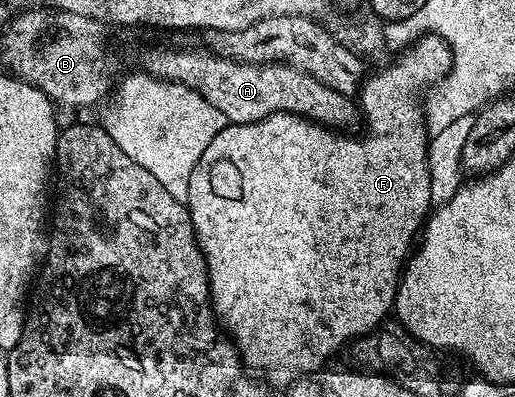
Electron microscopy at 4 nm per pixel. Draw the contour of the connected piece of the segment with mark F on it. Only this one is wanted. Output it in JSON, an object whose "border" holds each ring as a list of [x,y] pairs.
{"border":[[[423,35],[423,37],[416,40],[411,47],[405,47],[403,51],[399,52],[395,57],[392,57],[392,60],[388,63],[388,67],[382,68],[381,71],[374,72],[373,75],[371,72],[371,74],[365,78],[358,92],[358,107],[359,110],[363,112],[362,119],[368,122],[368,128],[365,129],[364,135],[337,133],[333,128],[325,127],[323,123],[314,123],[302,118],[300,115],[291,115],[285,111],[275,111],[270,117],[266,117],[262,121],[254,121],[253,123],[228,123],[216,134],[214,141],[210,141],[210,145],[206,145],[206,150],[202,153],[202,157],[198,157],[198,165],[194,165],[194,173],[190,173],[190,189],[188,190],[186,206],[192,218],[192,228],[196,234],[196,240],[202,249],[204,260],[208,263],[208,282],[212,289],[212,310],[216,312],[217,320],[226,328],[227,334],[234,340],[236,350],[239,351],[240,358],[243,359],[245,368],[251,369],[253,372],[269,371],[270,374],[277,375],[280,379],[288,379],[284,381],[295,381],[301,377],[307,376],[309,373],[316,373],[312,371],[318,370],[317,372],[319,372],[321,368],[325,366],[323,363],[326,362],[347,339],[349,339],[349,341],[355,341],[363,336],[370,335],[389,318],[390,312],[393,310],[396,302],[396,289],[400,285],[402,268],[405,266],[406,260],[410,255],[410,248],[413,246],[418,232],[423,228],[430,214],[430,208],[433,206],[432,194],[430,193],[430,181],[432,178],[430,177],[430,169],[428,168],[428,140],[430,136],[428,127],[424,123],[424,108],[422,106],[421,96],[433,85],[439,83],[451,68],[452,51],[448,48],[448,42],[437,35]]]}

